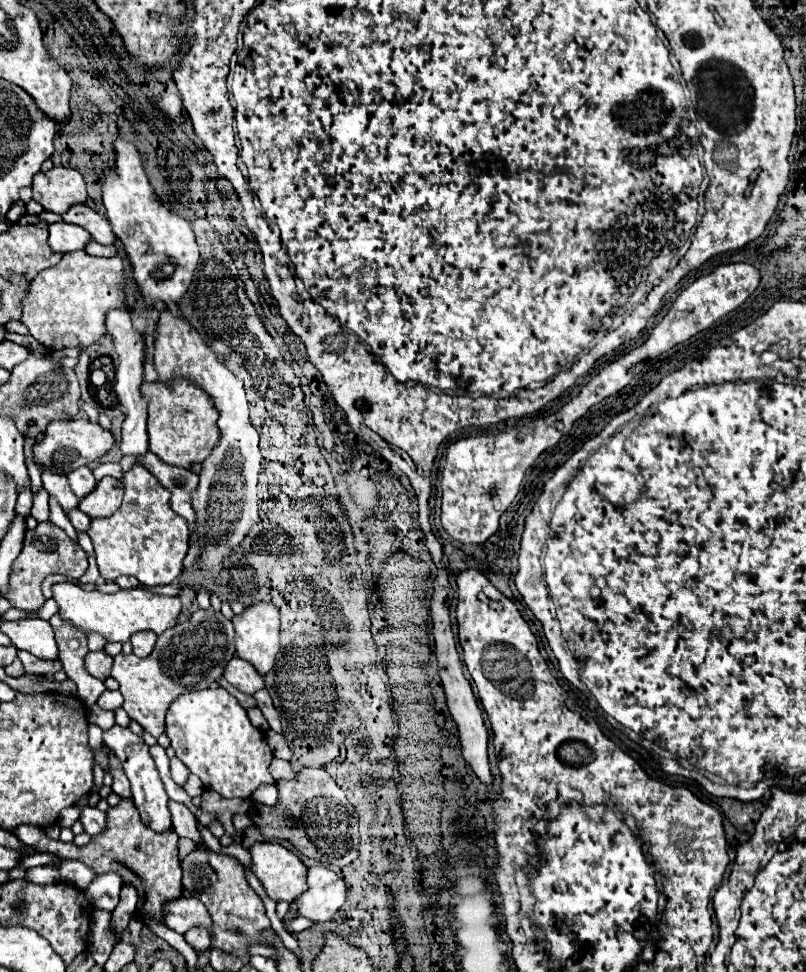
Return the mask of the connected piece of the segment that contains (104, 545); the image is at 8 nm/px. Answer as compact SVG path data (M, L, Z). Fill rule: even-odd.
M136 464L122 482L126 486L122 506L110 518L94 518L88 528L100 574L110 582L118 576L134 576L144 586L172 584L182 574L182 560L188 552L188 524L170 508L170 490L144 466Z

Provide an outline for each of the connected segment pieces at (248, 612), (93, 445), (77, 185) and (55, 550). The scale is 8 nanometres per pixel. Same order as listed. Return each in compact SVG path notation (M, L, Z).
M254 602L248 608L244 608L244 612L240 616L232 618L234 622L234 630L236 630L236 656L248 660L250 664L254 664L254 668L260 674L266 674L272 670L274 662L276 662L276 654L280 650L278 644L278 632L280 632L280 612L272 602Z
M86 418L68 420L68 422L52 422L46 430L46 438L40 444L34 444L34 456L36 456L36 462L40 464L40 468L68 474L80 466L90 464L96 458L102 458L106 452L110 452L114 442L116 442L116 438L114 438L112 430L106 430L100 424L94 424Z
M52 168L48 172L38 172L32 182L34 200L44 206L44 210L54 214L68 212L74 204L84 204L88 200L86 182L82 174L74 168Z
M38 522L36 528L26 532L24 548L12 566L10 584L4 598L18 610L36 612L46 602L42 594L42 582L46 576L64 574L68 578L80 578L86 572L86 568L88 568L88 554L76 542L72 542L62 528L58 528L52 522Z

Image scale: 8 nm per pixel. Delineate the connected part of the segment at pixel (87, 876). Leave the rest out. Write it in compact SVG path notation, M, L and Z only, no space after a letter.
M66 860L64 864L58 866L58 870L60 870L60 876L64 882L70 882L78 888L86 888L88 882L96 878L96 872L80 860Z

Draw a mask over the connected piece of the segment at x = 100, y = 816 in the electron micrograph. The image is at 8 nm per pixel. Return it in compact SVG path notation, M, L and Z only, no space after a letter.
M86 806L82 810L82 816L80 816L82 824L84 824L84 832L88 832L90 836L96 836L96 834L102 834L106 830L106 812L98 810L98 808L90 808Z

